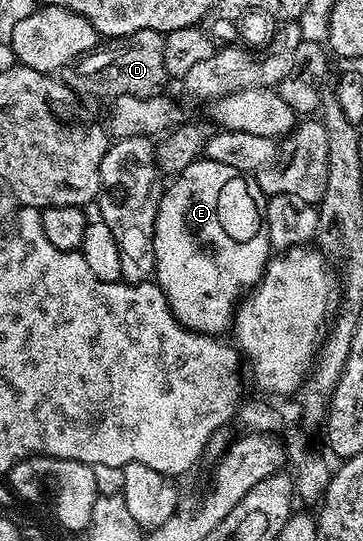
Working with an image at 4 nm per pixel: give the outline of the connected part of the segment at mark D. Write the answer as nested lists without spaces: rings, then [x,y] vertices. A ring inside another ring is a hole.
[[[142,30],[114,39],[105,46],[84,54],[70,67],[71,75],[67,82],[75,89],[77,97],[110,104],[121,96],[153,98],[164,93],[163,85],[169,82],[165,72],[164,34],[156,30]]]

